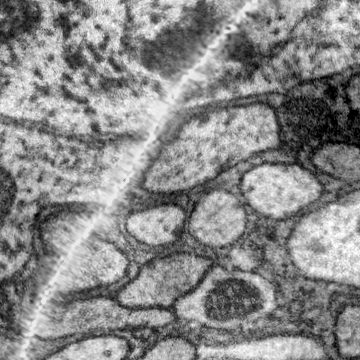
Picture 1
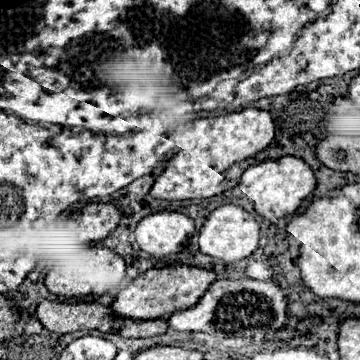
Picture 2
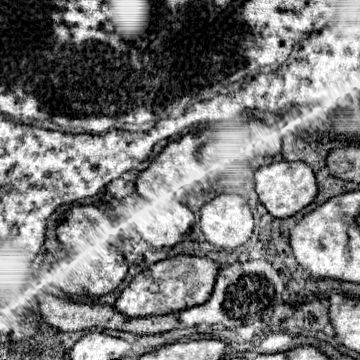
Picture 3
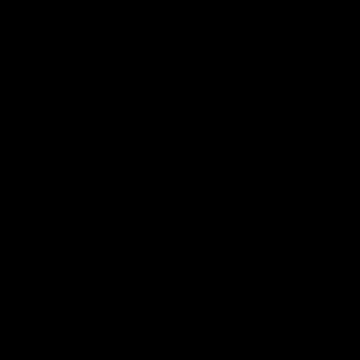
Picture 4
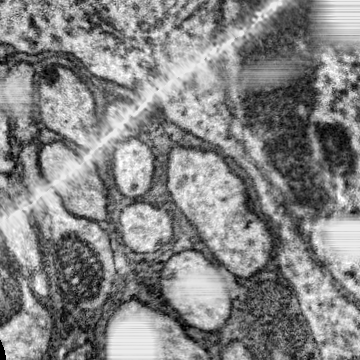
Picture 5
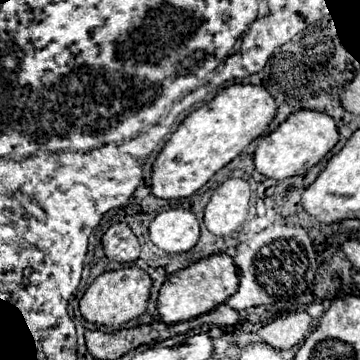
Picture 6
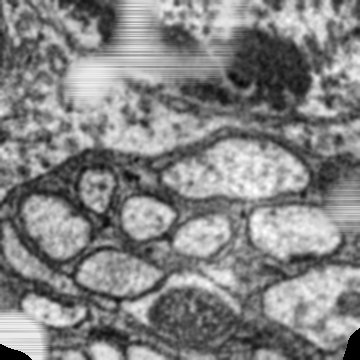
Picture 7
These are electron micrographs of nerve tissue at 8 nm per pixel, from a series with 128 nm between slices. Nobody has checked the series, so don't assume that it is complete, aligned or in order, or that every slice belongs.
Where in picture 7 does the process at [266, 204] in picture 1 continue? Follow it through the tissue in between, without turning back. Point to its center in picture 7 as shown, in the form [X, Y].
[287, 233]

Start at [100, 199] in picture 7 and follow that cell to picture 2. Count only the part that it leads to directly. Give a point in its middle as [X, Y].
[97, 222]

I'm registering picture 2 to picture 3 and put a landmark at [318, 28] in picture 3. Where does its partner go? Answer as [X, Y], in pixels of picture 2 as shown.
[317, 20]

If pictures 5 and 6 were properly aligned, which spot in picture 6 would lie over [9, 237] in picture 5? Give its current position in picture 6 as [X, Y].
[276, 345]

